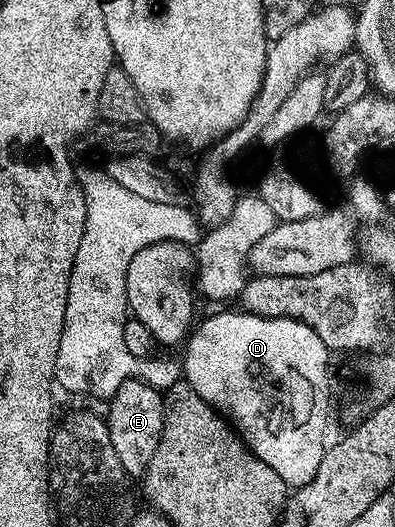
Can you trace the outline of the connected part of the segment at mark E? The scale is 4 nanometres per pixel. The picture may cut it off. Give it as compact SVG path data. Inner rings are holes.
M133 378L122 382L107 404L110 443L114 445L114 454L118 454L118 462L122 462L125 477L143 477L146 466L150 466L150 458L154 458L154 450L158 450L158 438L162 438L164 397L161 389Z

